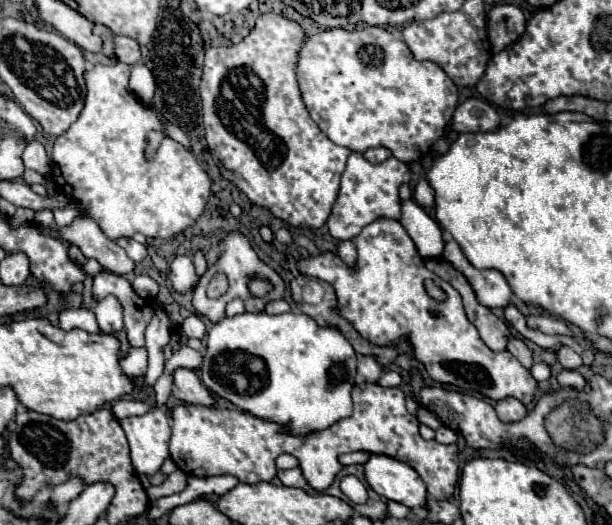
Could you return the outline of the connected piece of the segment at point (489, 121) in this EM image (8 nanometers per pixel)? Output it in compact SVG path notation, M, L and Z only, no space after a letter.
M468 98L456 108L452 128L458 132L494 132L500 128L500 116L482 98Z

